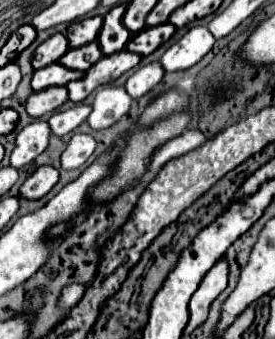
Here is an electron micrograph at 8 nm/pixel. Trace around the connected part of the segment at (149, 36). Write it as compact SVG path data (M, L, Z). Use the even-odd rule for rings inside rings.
M170 23L164 25L156 25L156 27L144 27L142 31L132 35L132 41L128 41L126 49L132 53L140 53L140 55L150 55L152 51L156 51L164 41L168 41L174 35L176 27Z

